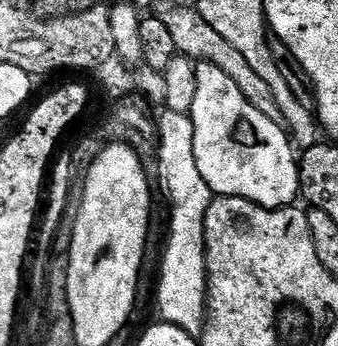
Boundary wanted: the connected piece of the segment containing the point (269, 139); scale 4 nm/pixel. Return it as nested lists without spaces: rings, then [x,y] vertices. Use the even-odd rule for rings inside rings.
[[[199,63],[195,68],[195,76],[197,77],[197,97],[193,100],[193,109],[190,113],[193,121],[193,153],[197,157],[197,169],[201,169],[201,177],[205,177],[205,185],[209,185],[209,189],[216,196],[241,197],[242,199],[253,201],[262,207],[292,206],[300,198],[299,164],[297,162],[296,148],[293,146],[288,132],[280,124],[269,121],[269,117],[265,117],[265,113],[260,113],[258,109],[253,109],[253,105],[249,105],[249,101],[245,101],[245,93],[241,93],[241,89],[237,89],[237,85],[233,82],[233,77],[229,77],[221,69],[217,69],[217,65]]]

